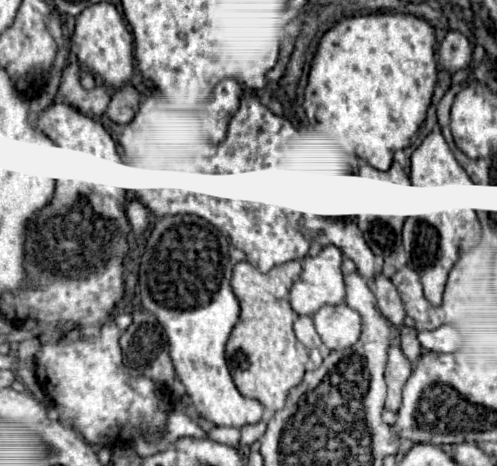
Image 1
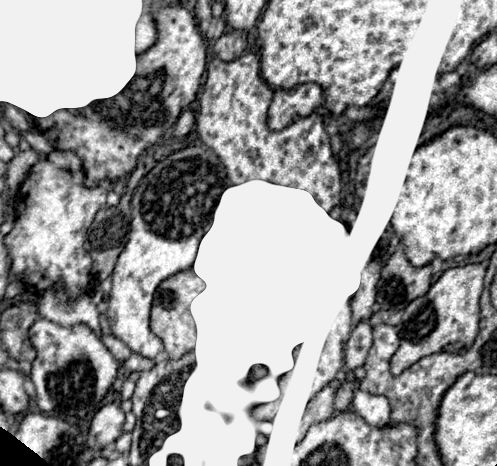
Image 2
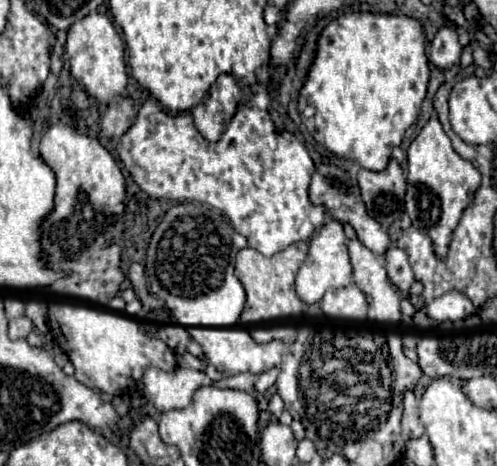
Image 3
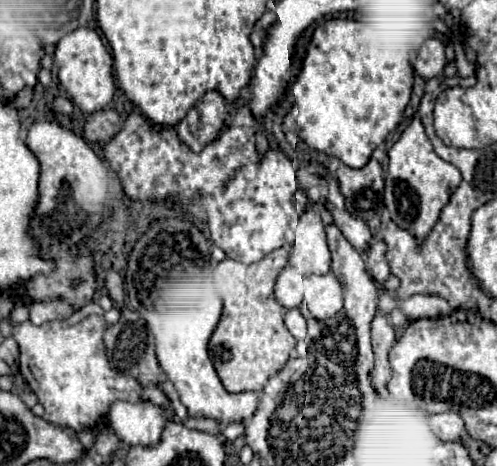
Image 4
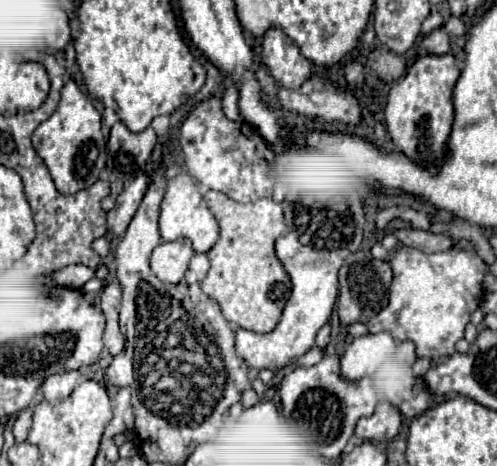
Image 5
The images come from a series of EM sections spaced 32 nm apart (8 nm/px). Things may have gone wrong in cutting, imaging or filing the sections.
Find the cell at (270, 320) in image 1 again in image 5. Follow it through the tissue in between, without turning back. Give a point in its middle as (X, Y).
(251, 287)

